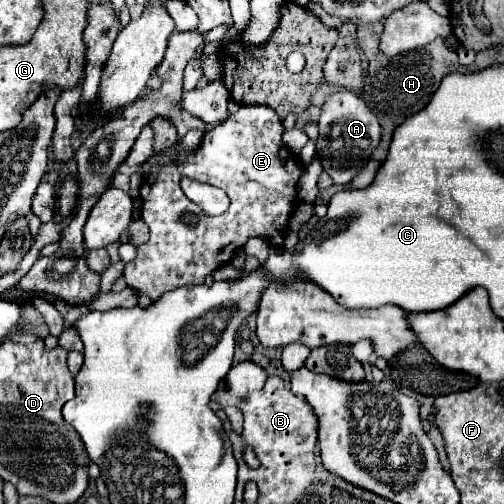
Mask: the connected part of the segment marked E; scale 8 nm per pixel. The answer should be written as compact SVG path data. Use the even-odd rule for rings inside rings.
M241 105L239 111L229 115L223 123L211 127L201 145L193 151L177 151L173 163L167 163L159 173L143 175L141 183L141 219L149 225L151 237L147 243L137 247L137 257L125 265L123 277L131 289L137 293L145 293L151 297L151 301L157 301L163 293L173 291L177 287L185 285L201 285L207 275L211 275L217 267L229 263L233 255L249 241L249 237L261 237L271 241L275 235L283 235L287 229L287 221L293 213L293 207L297 203L297 183L303 173L301 163L297 163L297 157L287 151L283 145L283 123L281 119L269 111L269 107L261 105ZM183 177L219 187L227 193L231 205L225 213L211 217L203 213L199 205L189 201L185 193L181 191L179 181ZM185 211L191 211L199 217L199 223L195 227L189 227L181 221L181 215Z

